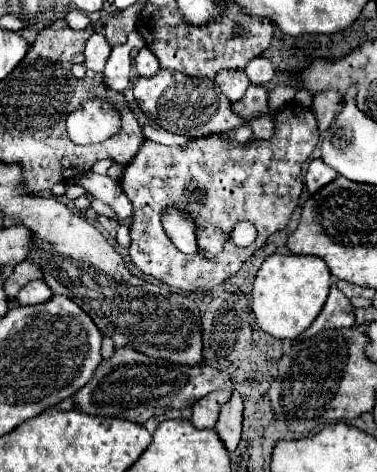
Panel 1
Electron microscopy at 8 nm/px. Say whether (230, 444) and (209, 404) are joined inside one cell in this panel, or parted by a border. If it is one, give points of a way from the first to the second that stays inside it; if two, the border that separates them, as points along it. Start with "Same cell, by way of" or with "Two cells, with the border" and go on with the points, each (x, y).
Two cells, with the border (214, 429), (220, 409), (224, 403), (230, 400), (232, 391)

